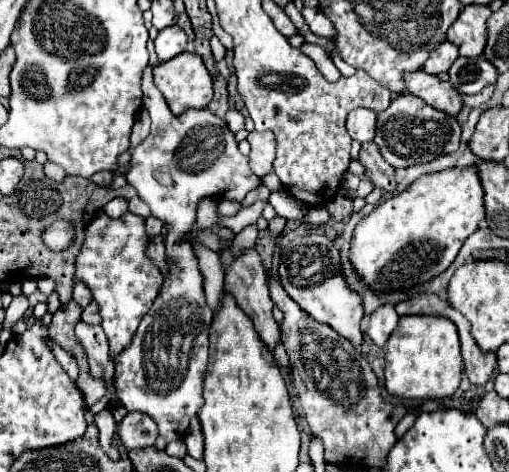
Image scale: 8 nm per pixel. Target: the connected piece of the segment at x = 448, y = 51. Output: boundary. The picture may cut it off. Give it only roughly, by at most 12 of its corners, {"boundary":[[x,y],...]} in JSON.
{"boundary":[[449,41],[433,49],[423,71],[445,73],[459,51]]}

